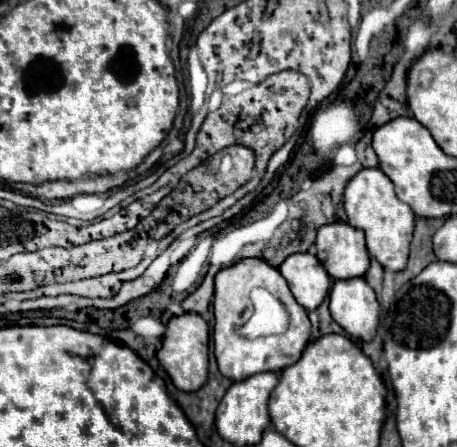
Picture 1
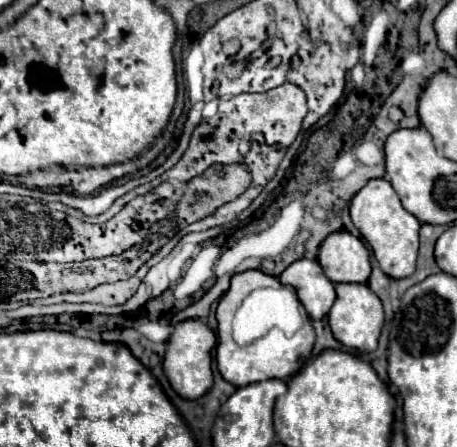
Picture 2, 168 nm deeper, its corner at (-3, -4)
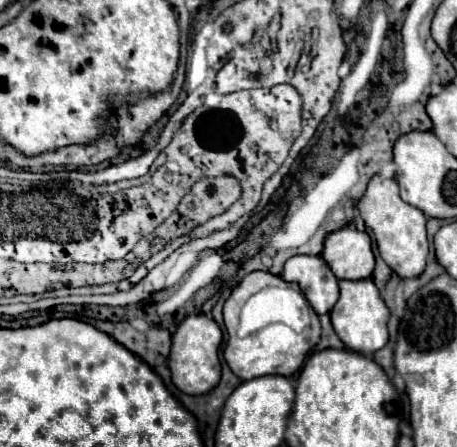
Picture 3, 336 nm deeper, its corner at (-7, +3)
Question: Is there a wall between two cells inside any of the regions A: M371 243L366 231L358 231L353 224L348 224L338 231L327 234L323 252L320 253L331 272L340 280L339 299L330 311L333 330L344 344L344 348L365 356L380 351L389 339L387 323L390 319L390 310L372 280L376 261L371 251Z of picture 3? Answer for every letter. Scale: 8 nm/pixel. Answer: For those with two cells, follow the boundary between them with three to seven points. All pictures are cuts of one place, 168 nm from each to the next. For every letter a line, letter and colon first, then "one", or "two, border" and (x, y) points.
A: two, border (371, 278), (355, 279), (340, 280)

